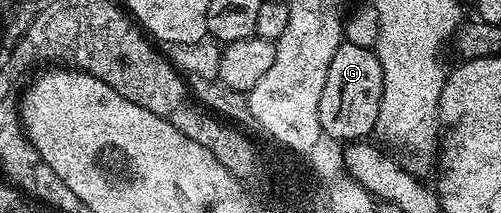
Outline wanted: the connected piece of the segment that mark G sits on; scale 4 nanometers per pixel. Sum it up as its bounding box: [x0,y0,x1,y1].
[318,42,382,141]

